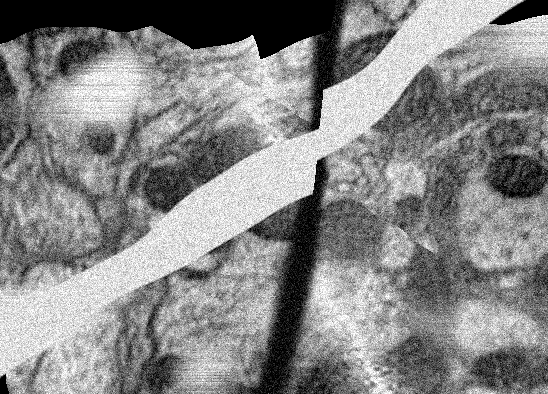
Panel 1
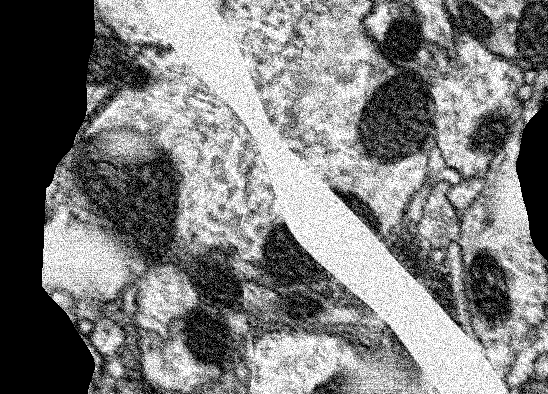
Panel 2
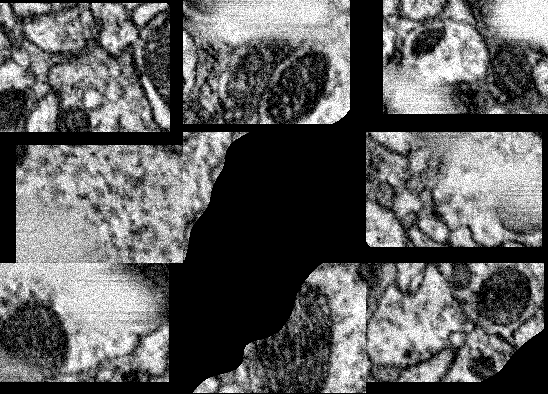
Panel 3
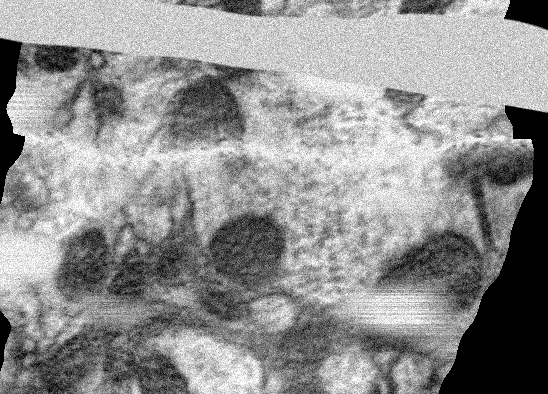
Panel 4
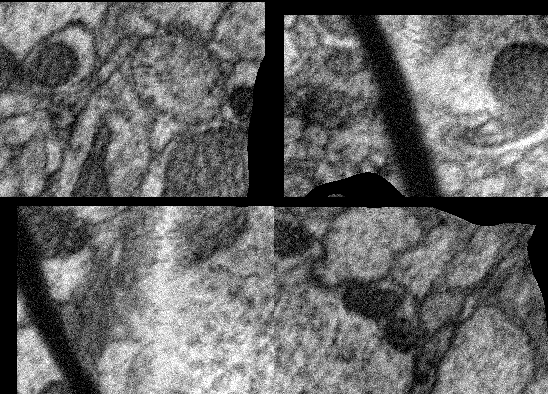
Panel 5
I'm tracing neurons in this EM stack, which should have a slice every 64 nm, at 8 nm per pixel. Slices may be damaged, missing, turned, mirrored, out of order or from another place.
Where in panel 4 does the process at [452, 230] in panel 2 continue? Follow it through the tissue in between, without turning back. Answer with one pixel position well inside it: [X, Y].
[150, 208]

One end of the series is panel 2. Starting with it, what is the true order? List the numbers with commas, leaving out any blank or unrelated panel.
2, 4, 3, 1, 5

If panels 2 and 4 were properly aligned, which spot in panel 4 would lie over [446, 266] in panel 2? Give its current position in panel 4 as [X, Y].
[128, 255]

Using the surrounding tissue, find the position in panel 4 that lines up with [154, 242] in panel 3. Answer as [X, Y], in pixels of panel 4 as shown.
[276, 109]

